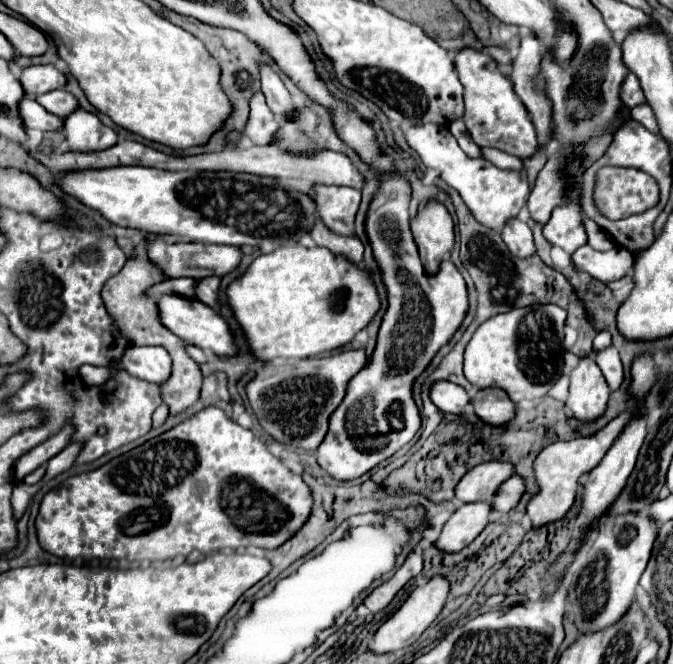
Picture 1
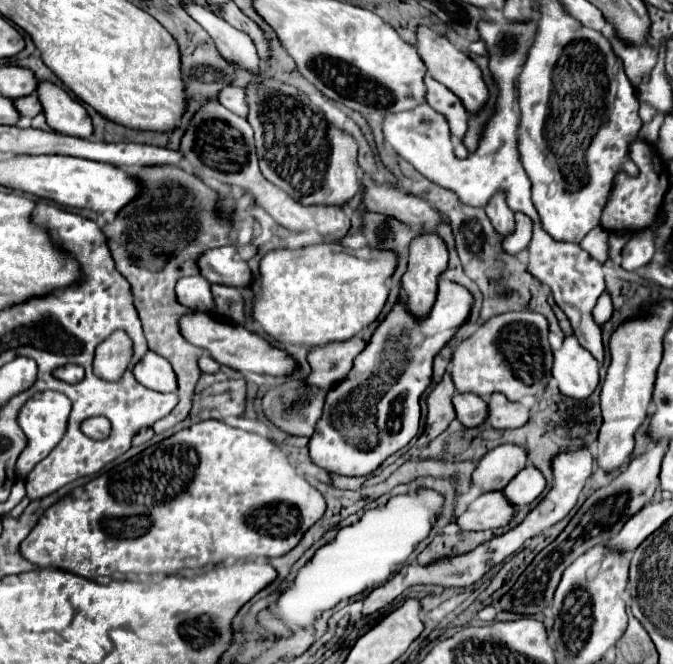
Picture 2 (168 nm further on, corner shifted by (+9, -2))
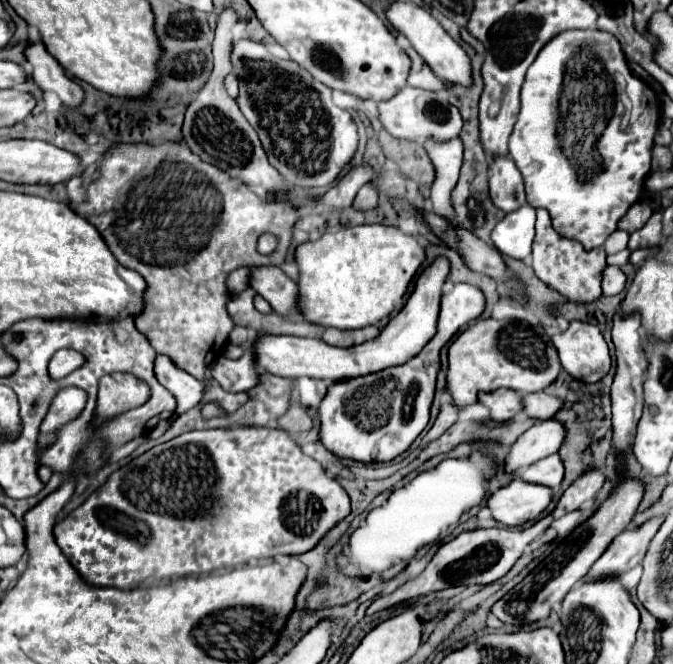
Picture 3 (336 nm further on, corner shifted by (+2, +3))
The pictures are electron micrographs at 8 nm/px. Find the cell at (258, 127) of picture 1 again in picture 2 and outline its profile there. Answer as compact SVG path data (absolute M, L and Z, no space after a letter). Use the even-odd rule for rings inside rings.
M226 86L226 88L222 88L222 94L218 98L220 98L222 106L226 106L234 114L246 118L246 112L248 112L246 94L244 94L244 90L240 86Z

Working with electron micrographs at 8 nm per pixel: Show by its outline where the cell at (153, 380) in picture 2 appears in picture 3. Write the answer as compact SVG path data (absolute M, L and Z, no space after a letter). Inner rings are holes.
M167 355L155 357L155 377L157 381L169 389L177 399L177 413L185 413L187 409L195 407L203 395L203 383L183 373Z

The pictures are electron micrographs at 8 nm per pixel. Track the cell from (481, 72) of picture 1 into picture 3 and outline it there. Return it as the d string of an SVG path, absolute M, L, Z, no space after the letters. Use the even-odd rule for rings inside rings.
M393 3L387 9L387 19L399 33L403 33L413 43L413 49L425 59L425 63L433 69L433 73L437 77L441 77L453 85L463 85L463 87L473 85L469 55L457 41L453 41L453 37L425 9L415 7L411 3Z

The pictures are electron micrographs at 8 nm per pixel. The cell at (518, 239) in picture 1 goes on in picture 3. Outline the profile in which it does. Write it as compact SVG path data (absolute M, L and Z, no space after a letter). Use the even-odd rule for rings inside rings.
M495 157L489 163L489 193L503 213L513 213L527 203L523 177L509 157Z

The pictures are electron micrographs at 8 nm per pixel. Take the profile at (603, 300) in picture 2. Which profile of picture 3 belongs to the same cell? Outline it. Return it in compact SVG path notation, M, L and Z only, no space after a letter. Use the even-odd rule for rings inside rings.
M607 267L603 273L603 295L613 297L625 289L625 275L619 267Z

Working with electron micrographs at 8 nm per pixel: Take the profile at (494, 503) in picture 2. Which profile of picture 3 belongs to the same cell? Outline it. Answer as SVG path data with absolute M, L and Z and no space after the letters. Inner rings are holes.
M511 481L487 499L487 507L493 519L505 527L517 527L533 521L541 511L547 509L551 491L543 485L525 481Z

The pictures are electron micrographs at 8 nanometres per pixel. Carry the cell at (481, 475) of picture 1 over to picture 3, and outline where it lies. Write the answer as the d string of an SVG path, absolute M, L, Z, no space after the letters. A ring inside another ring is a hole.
M541 421L529 427L511 447L505 457L503 469L505 473L519 475L529 465L537 463L543 457L557 453L557 445L561 445L565 437L565 429L557 425L557 421Z

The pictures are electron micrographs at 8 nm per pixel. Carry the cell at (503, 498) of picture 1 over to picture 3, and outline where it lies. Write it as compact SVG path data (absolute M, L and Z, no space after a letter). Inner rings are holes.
M549 455L537 463L533 463L525 473L523 477L527 483L535 483L535 485L547 485L551 489L559 487L561 479L563 479L563 465L561 465L561 459L555 455Z

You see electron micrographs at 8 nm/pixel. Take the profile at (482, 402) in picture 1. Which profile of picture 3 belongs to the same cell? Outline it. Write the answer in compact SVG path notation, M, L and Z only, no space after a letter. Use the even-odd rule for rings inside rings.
M543 391L521 397L521 403L523 403L523 413L535 421L551 419L553 413L557 413L557 407L561 407L561 399L545 395Z

